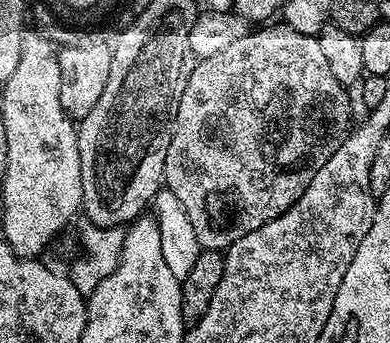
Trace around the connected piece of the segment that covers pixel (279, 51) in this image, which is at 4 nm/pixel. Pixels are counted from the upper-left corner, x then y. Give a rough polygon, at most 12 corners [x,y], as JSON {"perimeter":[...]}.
{"perimeter":[[250,29],[183,88],[164,185],[199,244],[294,206],[354,121],[317,37]]}

